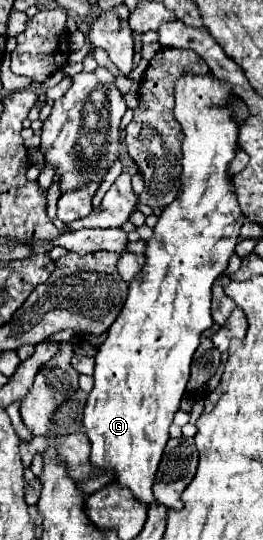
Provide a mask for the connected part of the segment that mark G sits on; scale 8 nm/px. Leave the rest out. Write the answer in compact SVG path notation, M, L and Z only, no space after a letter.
M183 75L177 85L175 85L175 119L181 123L181 131L185 135L183 139L183 173L181 173L181 187L179 187L179 195L177 199L167 205L155 225L155 233L153 237L149 239L149 245L145 249L145 257L147 257L147 263L145 267L141 269L141 273L137 275L135 281L129 283L129 295L125 299L125 305L121 309L121 313L117 315L115 323L109 327L109 337L103 345L99 345L99 351L97 351L97 357L95 357L95 373L93 373L93 379L95 379L95 387L93 391L89 393L87 397L87 403L85 403L85 411L83 411L83 431L87 433L89 441L91 441L91 467L93 469L99 469L99 471L105 471L105 473L113 473L115 479L113 483L115 485L121 485L121 487L127 487L133 497L151 507L155 503L153 499L153 479L155 479L155 473L157 473L157 467L159 467L159 461L161 461L161 455L163 455L163 449L165 449L165 443L169 439L169 425L173 423L173 415L179 411L179 403L183 399L183 393L185 393L185 387L187 387L187 381L189 381L189 367L191 367L191 359L193 359L193 353L195 349L199 347L199 337L205 329L209 329L213 325L213 319L211 319L211 287L213 287L213 281L227 269L227 263L229 263L229 257L237 245L237 239L239 239L239 229L241 225L245 223L245 215L237 203L237 197L235 197L235 191L233 191L233 183L231 179L227 179L227 165L229 161L235 157L235 149L237 149L237 125L231 121L231 111L227 109L227 101L229 97L233 95L233 90L229 83L219 81L215 77L197 77L197 75Z

